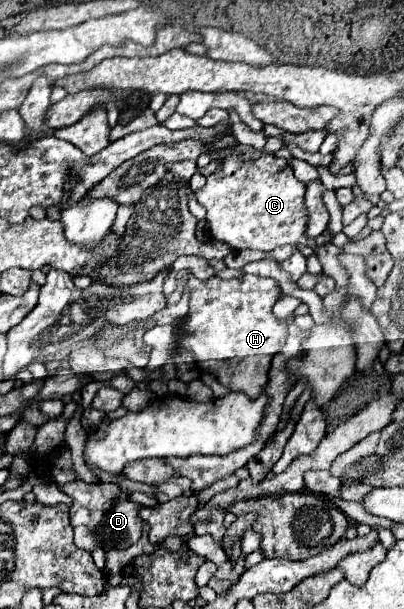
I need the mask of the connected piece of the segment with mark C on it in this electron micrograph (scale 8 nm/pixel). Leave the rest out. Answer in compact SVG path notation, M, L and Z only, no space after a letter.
M263 155L253 163L241 161L239 157L225 157L223 169L217 169L217 173L209 175L205 187L201 187L195 193L197 201L207 209L207 227L209 227L211 239L227 243L237 251L243 251L243 249L273 251L277 247L291 245L291 239L295 239L297 245L315 247L315 241L305 237L307 217L305 217L303 195L305 195L305 185L295 179L291 165L285 159L279 159L275 155Z

